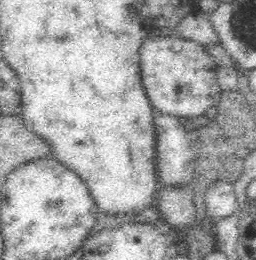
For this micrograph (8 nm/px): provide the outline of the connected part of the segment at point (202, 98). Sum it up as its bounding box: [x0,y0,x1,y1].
[137,34,223,120]

